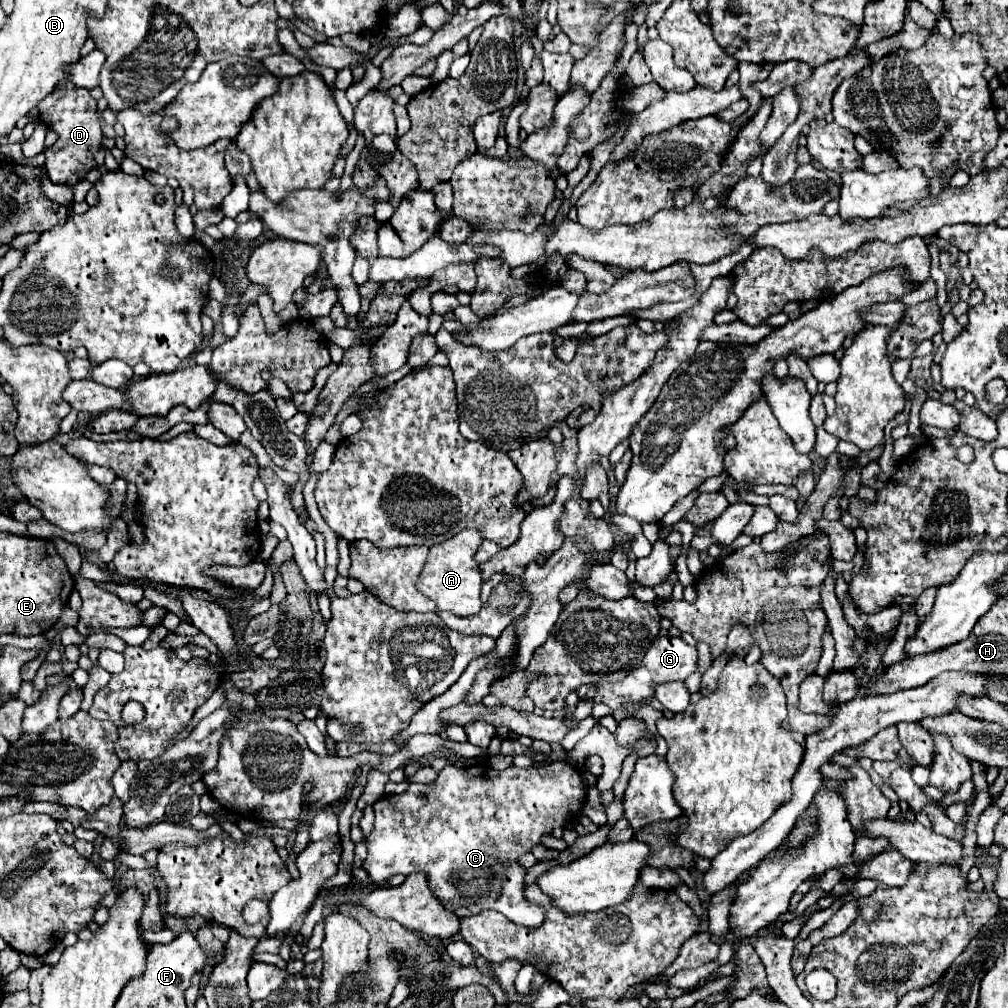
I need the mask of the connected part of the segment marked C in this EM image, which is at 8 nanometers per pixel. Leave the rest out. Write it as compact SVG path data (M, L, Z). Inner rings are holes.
M564 760L562 762L548 762L548 764L532 764L528 768L516 768L516 766L508 766L506 770L502 772L496 772L494 768L486 768L484 774L480 770L480 766L470 766L470 768L456 768L452 764L444 766L444 770L440 770L438 774L438 782L434 788L426 786L426 784L410 784L408 790L404 794L390 794L390 796L382 796L378 802L374 802L374 814L376 814L376 820L374 820L374 830L372 834L368 836L366 840L366 846L368 846L368 858L366 858L366 864L364 868L368 870L370 874L370 880L374 884L382 884L386 882L386 878L394 876L394 874L412 874L412 872L426 872L430 874L430 888L432 892L440 898L440 902L444 906L448 906L448 910L452 910L454 914L458 916L474 916L474 914L480 914L488 908L496 910L496 912L502 912L504 916L508 916L512 922L516 924L522 924L522 926L528 926L528 928L536 928L544 922L544 908L538 906L538 904L530 904L528 900L524 900L524 876L526 876L526 870L522 866L518 866L516 858L518 854L522 854L522 850L530 850L532 846L536 846L540 842L540 836L544 834L552 834L552 828L554 826L560 826L564 824L564 818L570 818L570 816L576 816L580 814L582 806L584 806L584 798L586 798L586 788L582 784L582 776L578 770L570 768Z

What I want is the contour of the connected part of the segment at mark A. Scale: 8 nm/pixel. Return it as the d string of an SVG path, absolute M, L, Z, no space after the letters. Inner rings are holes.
M468 528L468 530L458 532L454 538L442 542L442 544L434 544L430 548L428 560L418 576L418 592L422 592L426 598L434 600L438 612L450 612L460 618L474 616L480 612L482 578L480 578L478 562L474 560L474 554L480 548L482 540L484 538L478 530Z

